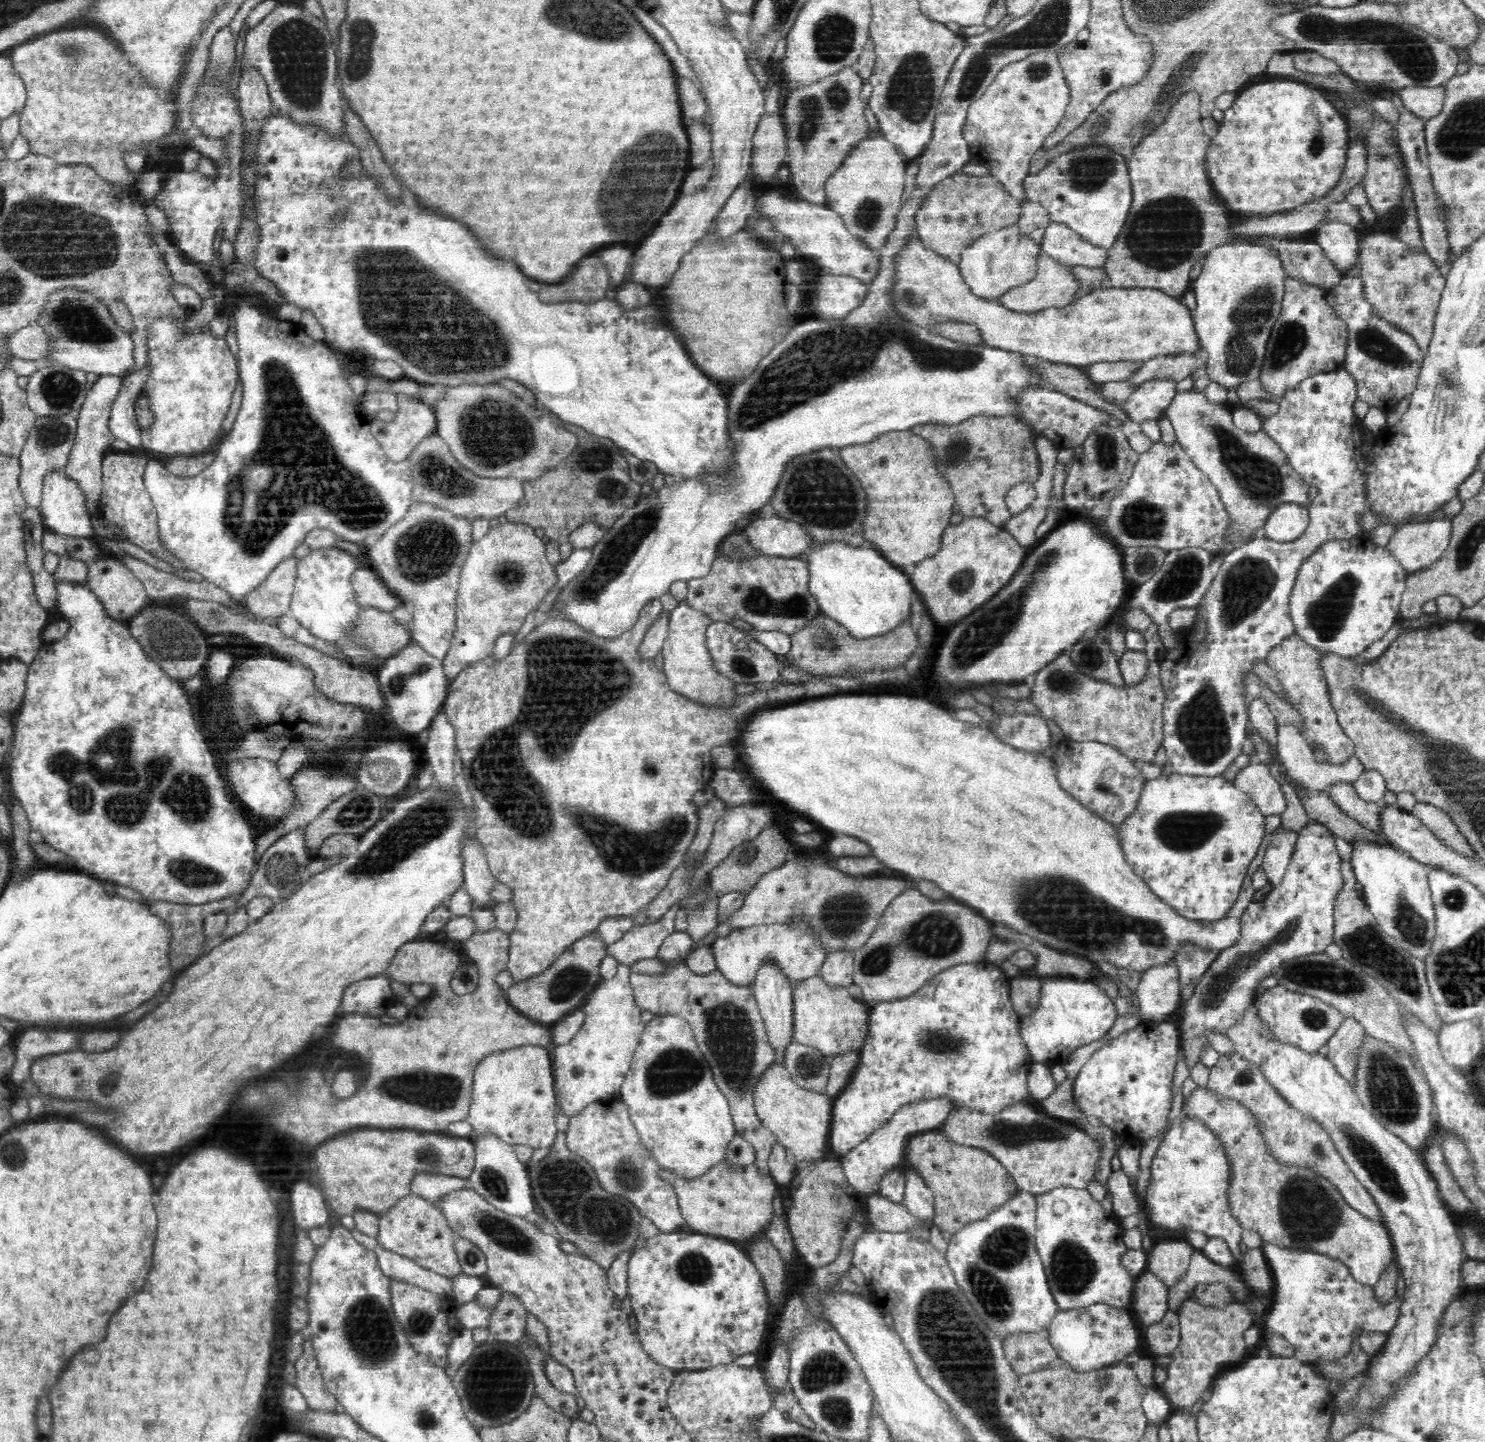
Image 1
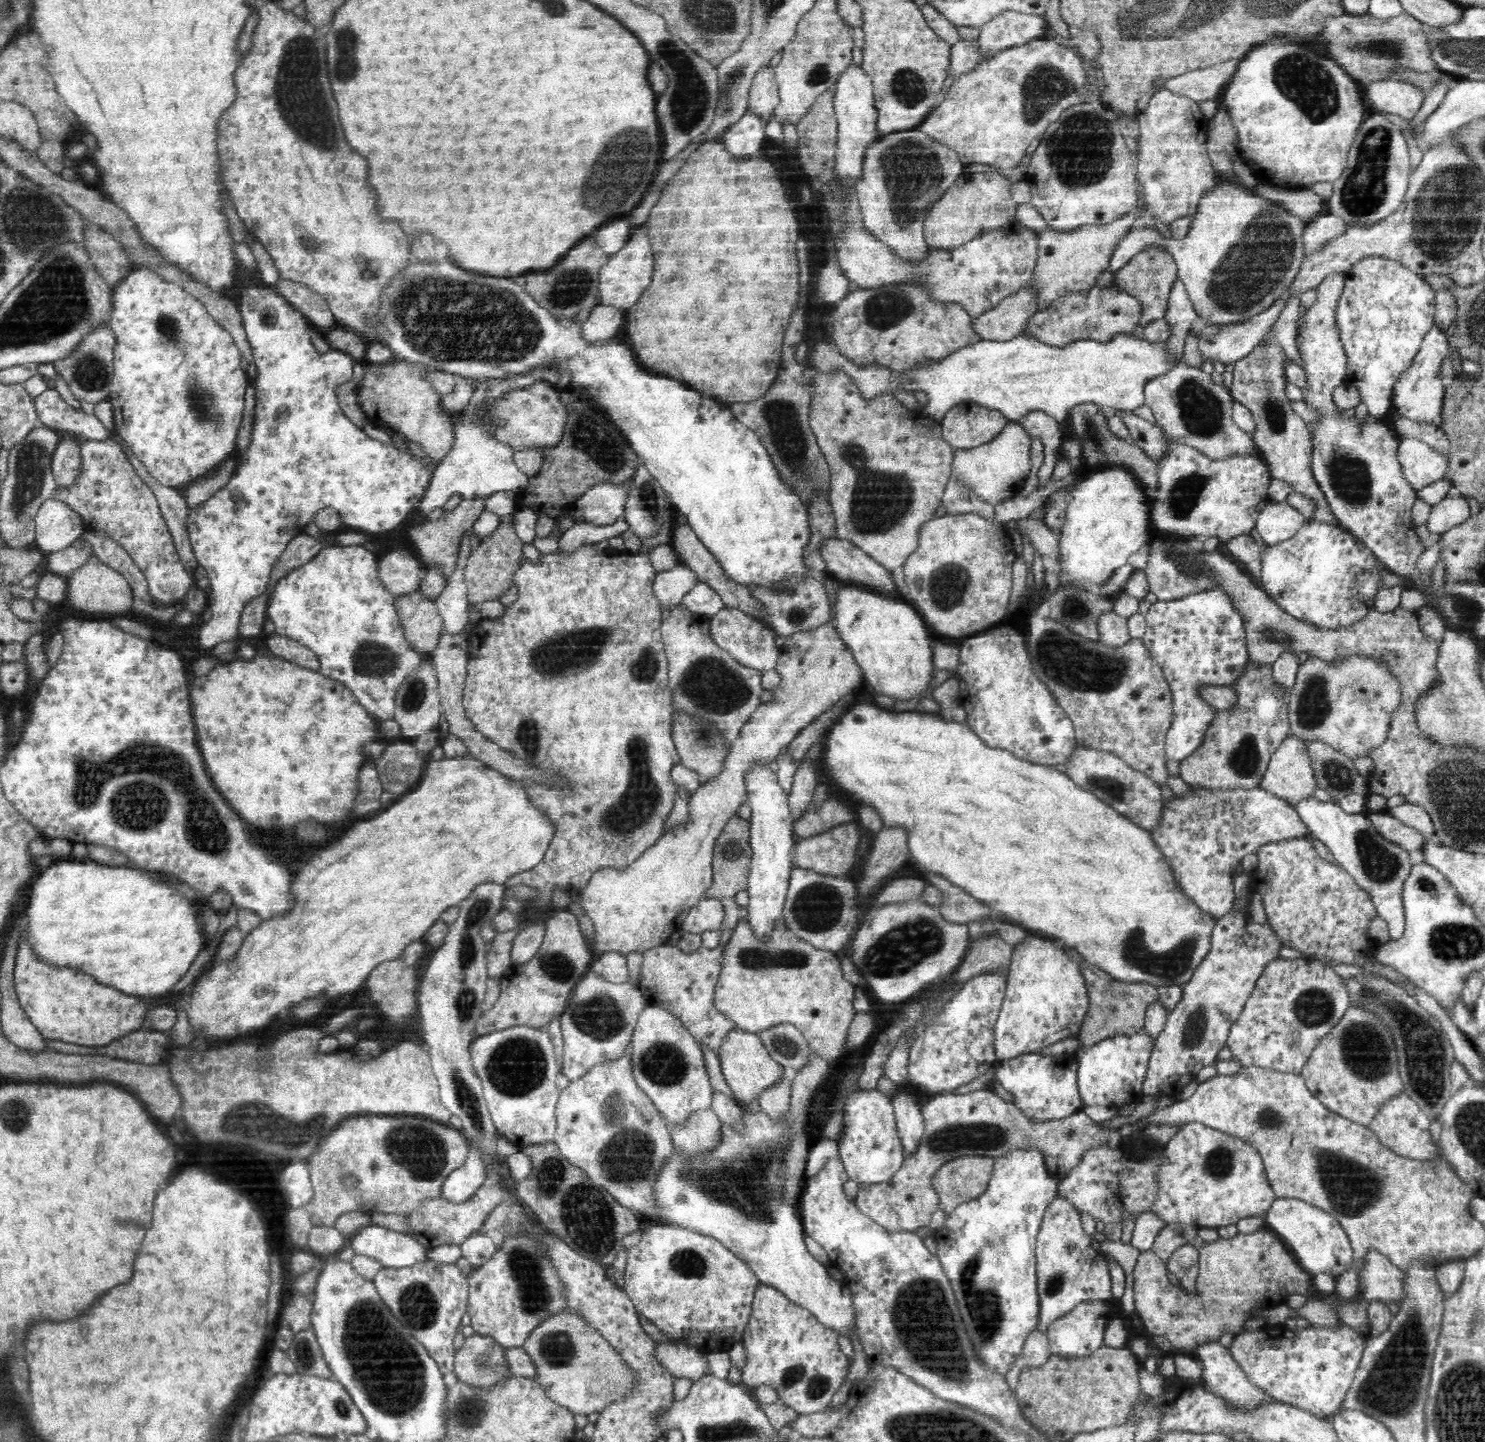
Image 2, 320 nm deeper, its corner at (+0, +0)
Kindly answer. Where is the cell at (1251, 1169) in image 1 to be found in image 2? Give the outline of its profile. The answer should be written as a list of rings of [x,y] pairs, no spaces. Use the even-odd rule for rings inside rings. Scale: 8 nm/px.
[[[1370,1248],[1368,1256],[1360,1264],[1359,1296],[1367,1301],[1379,1299],[1387,1305],[1399,1302],[1404,1298],[1405,1272],[1400,1270],[1391,1260]]]

